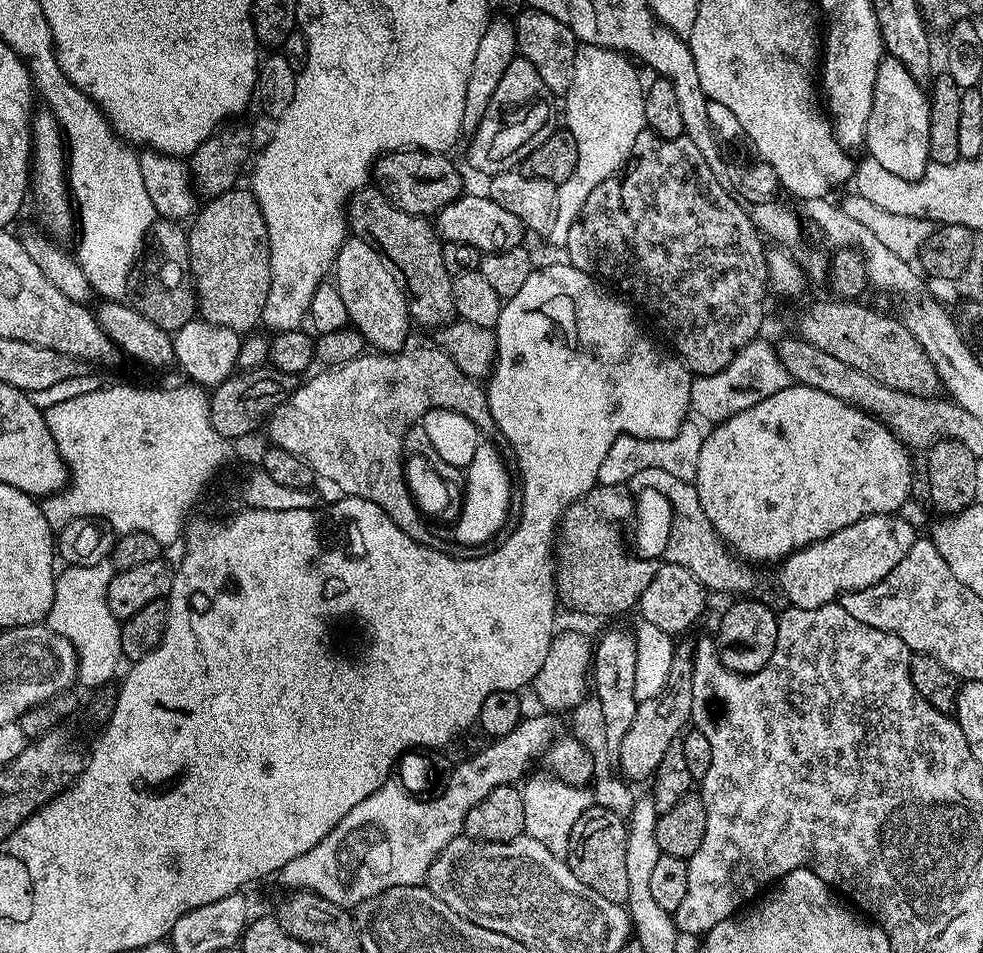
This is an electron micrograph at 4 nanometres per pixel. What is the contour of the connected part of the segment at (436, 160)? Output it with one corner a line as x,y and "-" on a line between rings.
401,150
386,152
374,165
374,180
389,202
415,216
431,217
465,191
460,172
442,152

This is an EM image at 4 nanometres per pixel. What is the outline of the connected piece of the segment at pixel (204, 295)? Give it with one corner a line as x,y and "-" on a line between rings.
243,186
213,196
205,204
208,205
195,213
192,228
187,229
199,319
241,334
251,333
255,329
252,327
261,323
272,285
268,235
262,210
251,191

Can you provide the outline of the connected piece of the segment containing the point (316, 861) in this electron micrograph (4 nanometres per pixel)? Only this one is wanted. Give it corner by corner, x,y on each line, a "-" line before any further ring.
552,714
540,715
544,716
525,715
519,726
510,730
510,734
493,739
489,748
462,761
453,770
441,796
421,798
409,792
399,782
384,783
370,798
358,802
358,806
354,806
354,810
350,810
350,814
346,814
346,818
342,818
342,822
338,822
338,826
334,826
334,830
330,830
330,834
326,834
326,838
318,842
318,846
306,850
306,854
294,858
294,862
286,862
286,866
278,873
278,880
285,884
285,889
313,892
349,910
394,886
419,885
427,877
434,858
438,858
438,854
455,836
463,833
466,814
470,814
470,810
474,810
474,806
478,806
478,802
482,802
482,798
486,798
490,790
523,781
529,775
528,763
539,756
541,759
552,741
557,739
561,731
560,724
556,721
559,719

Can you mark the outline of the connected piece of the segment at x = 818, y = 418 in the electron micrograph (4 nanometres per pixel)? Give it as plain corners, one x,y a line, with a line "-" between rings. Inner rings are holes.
792,382
788,388
779,390
778,393
771,394
762,402
758,402
757,405
734,414
728,420
717,423
711,430
713,432
709,431
704,437
702,455
698,458
698,474
694,481
698,490
698,498
702,502
702,510
706,510
706,518
710,518
714,530
718,530
724,543
741,560
751,562
756,566
772,563
775,565
786,559
791,552
797,552
799,548
818,542
822,538
830,538
830,534
867,516
899,513
903,509
900,507
907,502
908,495
912,492
912,460
908,457
910,452
905,444
875,416
869,416
867,412
854,405
842,402
822,390
814,390
805,384

